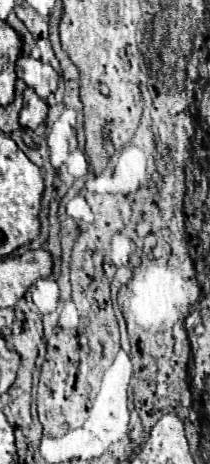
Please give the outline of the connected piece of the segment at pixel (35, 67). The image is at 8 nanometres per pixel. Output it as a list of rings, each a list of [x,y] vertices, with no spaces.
[[[30,56],[18,58],[16,74],[26,82],[26,86],[34,88],[42,100],[46,100],[58,86],[58,72],[50,64],[44,64]]]

